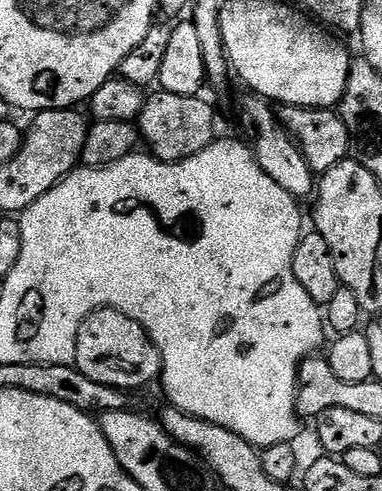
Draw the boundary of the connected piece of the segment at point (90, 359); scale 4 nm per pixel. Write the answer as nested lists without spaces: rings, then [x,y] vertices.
[[[99,306],[78,325],[76,357],[74,363],[84,377],[100,381],[109,387],[146,387],[157,380],[162,373],[162,354],[150,339],[149,333],[132,317],[114,310],[113,307]]]

